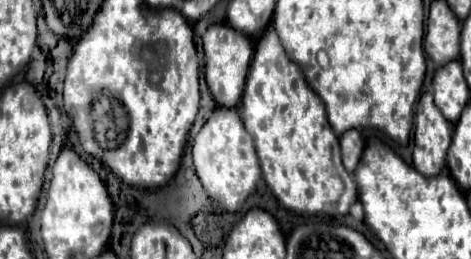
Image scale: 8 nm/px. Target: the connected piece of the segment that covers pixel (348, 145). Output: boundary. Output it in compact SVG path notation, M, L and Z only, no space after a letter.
M349 129L347 133L343 133L343 137L339 139L339 145L341 145L341 155L343 155L343 165L349 173L355 171L355 167L359 165L359 159L361 159L361 153L363 153L363 147L365 147L365 141L363 137L359 135L357 129Z

